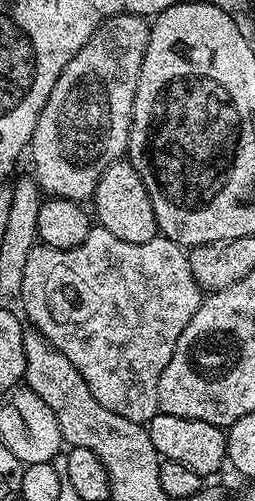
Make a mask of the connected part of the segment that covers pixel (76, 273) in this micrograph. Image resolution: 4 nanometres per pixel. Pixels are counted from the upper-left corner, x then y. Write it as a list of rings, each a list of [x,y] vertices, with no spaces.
[[[95,225],[92,226],[89,237],[85,237],[85,241],[81,241],[81,245],[77,245],[73,249],[53,249],[42,245],[34,247],[25,261],[25,277],[19,295],[21,300],[23,299],[24,312],[22,311],[22,314],[25,319],[25,314],[27,314],[26,322],[34,330],[40,331],[57,351],[65,357],[69,357],[69,361],[73,363],[73,369],[77,369],[77,373],[81,373],[81,377],[85,377],[85,385],[89,385],[89,393],[93,393],[93,397],[97,397],[97,401],[101,401],[101,405],[105,405],[105,409],[134,423],[146,425],[152,417],[160,414],[159,382],[161,373],[165,369],[165,365],[169,365],[174,346],[177,345],[177,339],[185,329],[185,325],[189,325],[189,321],[193,321],[193,313],[197,313],[200,303],[205,298],[204,292],[199,291],[202,291],[200,284],[195,282],[193,273],[189,269],[187,251],[178,243],[157,237],[153,241],[133,245],[129,241],[121,241],[121,237],[113,237],[113,233],[109,233],[109,229]]]

